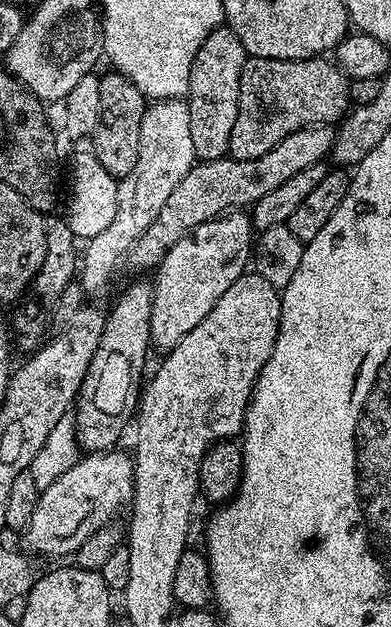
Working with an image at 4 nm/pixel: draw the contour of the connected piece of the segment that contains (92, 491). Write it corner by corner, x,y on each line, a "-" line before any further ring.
119,450
84,454
53,485
40,490
37,509
33,509
29,525
21,532
28,552
36,551
31,552
36,556
74,556
75,550
85,545
97,529
107,526
122,507
124,510
130,504
135,492
135,460
128,452
126,455

